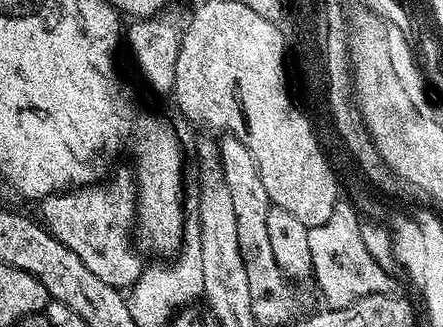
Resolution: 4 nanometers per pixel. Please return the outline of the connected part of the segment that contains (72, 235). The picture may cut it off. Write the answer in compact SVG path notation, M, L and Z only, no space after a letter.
M128 176L112 177L105 185L100 184L81 185L45 196L39 202L38 217L48 233L54 235L58 243L66 243L66 247L70 247L102 283L128 291L142 275L146 264L145 258L140 258L141 250L134 240L136 183Z

